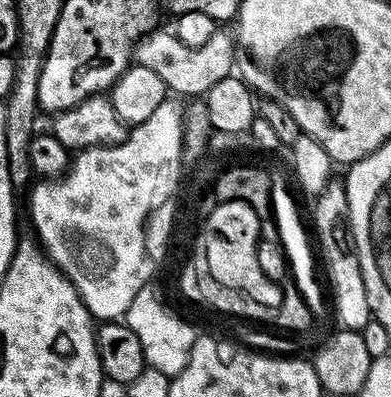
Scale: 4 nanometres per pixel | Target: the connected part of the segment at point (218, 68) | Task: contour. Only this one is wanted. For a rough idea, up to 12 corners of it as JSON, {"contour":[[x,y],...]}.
{"contour":[[173,31],[148,33],[132,50],[171,94],[201,98],[235,72],[234,39],[204,47]]}

